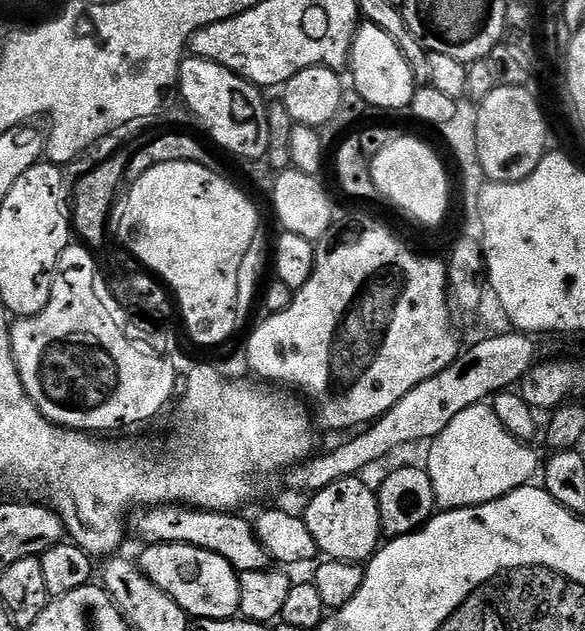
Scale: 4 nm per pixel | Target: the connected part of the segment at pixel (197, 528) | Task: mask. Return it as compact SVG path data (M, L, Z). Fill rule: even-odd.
M140 506L127 517L126 532L136 540L141 540L141 545L150 544L185 544L186 546L198 546L202 550L210 550L214 554L226 558L230 566L234 566L237 572L267 572L273 567L274 561L256 537L253 525L248 524L240 517L240 514L227 512L201 512L199 508L186 508L183 506Z

